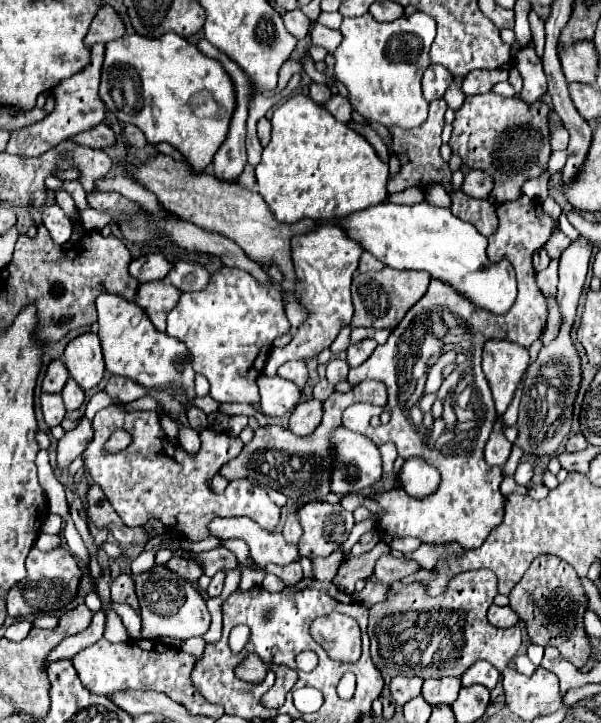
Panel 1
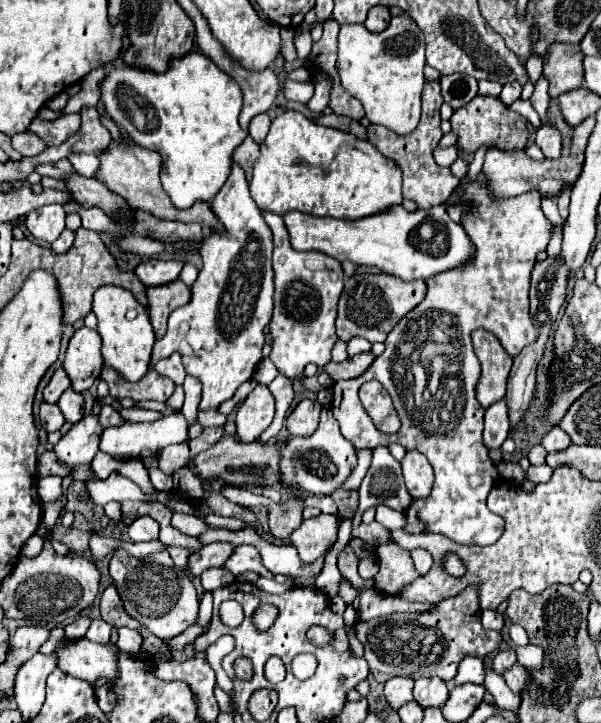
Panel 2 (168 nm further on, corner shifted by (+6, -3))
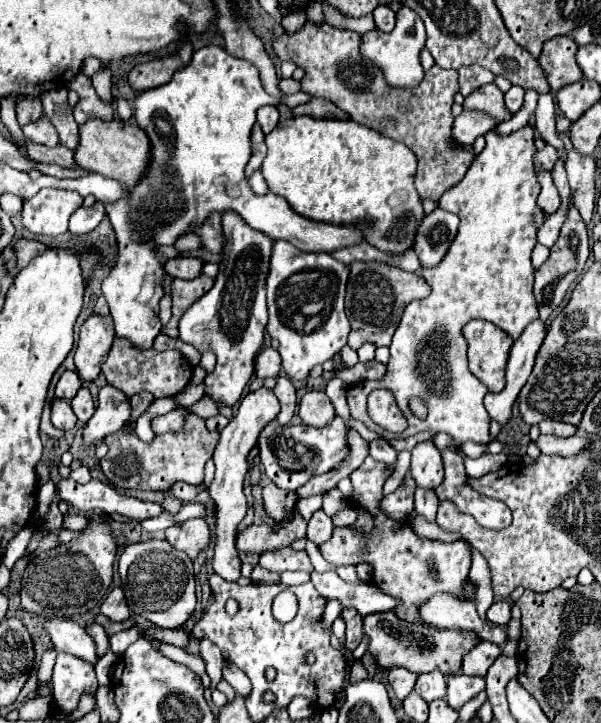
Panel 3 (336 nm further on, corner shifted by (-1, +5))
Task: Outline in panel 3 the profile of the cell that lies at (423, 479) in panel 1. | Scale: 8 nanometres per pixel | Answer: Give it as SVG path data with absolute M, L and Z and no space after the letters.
M420 442L414 446L410 474L418 488L432 490L442 482L442 460L438 448L432 442Z

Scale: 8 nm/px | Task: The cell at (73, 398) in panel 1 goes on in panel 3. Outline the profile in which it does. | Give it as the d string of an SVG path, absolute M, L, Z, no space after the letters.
M82 386L82 388L78 390L78 394L70 400L70 406L72 406L76 418L86 424L86 422L90 420L90 416L94 414L94 398L92 398L90 390Z

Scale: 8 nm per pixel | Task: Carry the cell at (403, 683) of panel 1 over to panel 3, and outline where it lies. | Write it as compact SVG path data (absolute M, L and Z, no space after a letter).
M392 668L388 672L388 680L390 680L390 686L396 694L398 700L404 700L412 690L414 690L414 684L416 684L416 674L414 672L408 672L404 668Z

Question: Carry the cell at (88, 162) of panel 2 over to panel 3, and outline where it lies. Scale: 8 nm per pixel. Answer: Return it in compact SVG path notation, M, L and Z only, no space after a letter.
M58 88L52 92L44 92L44 96L40 96L40 98L44 104L46 118L58 130L60 144L70 150L76 150L78 142L80 142L78 140L78 124L72 116L72 106L66 100L66 92L68 92L68 88Z

